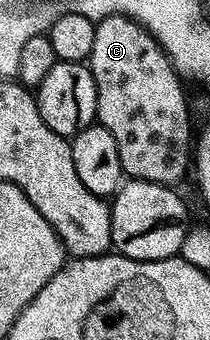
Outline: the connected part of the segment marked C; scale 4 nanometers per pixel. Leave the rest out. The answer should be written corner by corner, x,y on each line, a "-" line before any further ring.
108,16
96,25
94,50
90,50
86,63
94,74
98,90
96,120
106,130
110,130
110,134
114,134
114,142
118,142
121,173
134,180
179,185
179,180
190,172
190,161
194,156
194,128
192,132
188,100
184,97
185,85
172,69
172,63
160,44
141,24
130,17

